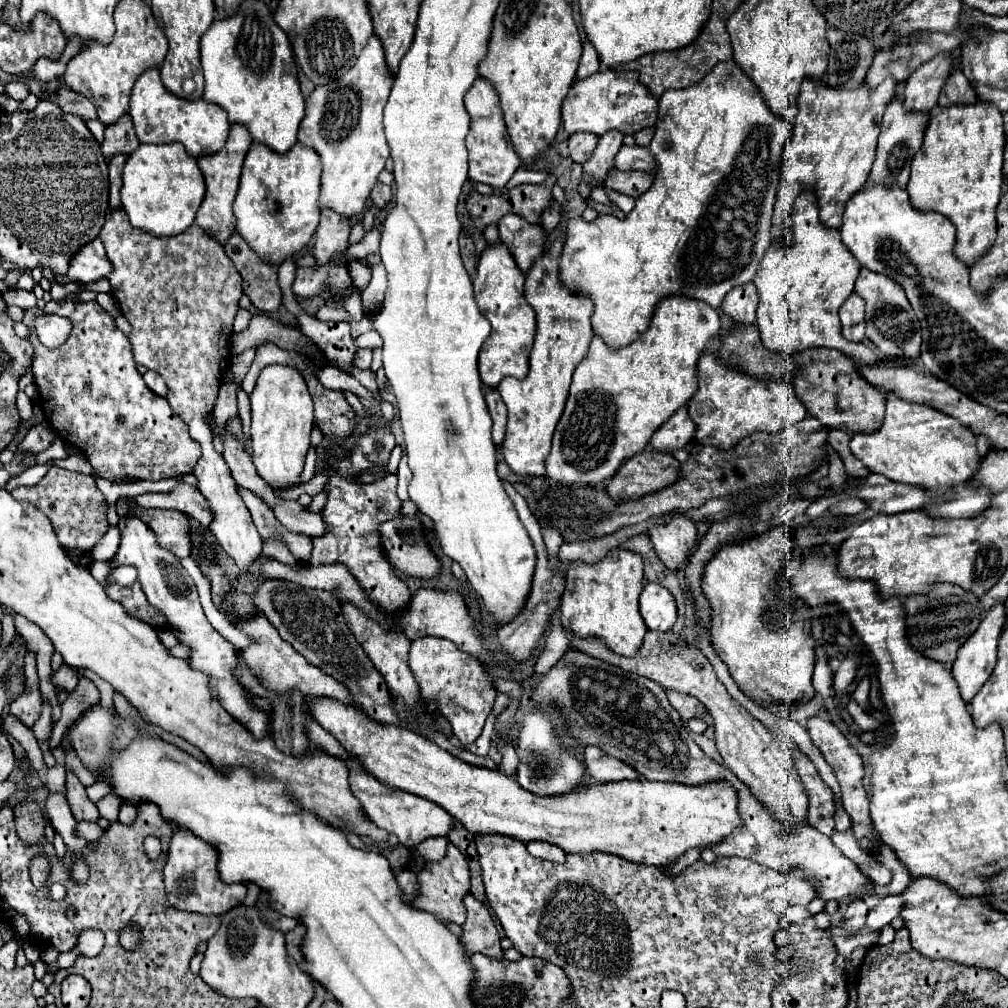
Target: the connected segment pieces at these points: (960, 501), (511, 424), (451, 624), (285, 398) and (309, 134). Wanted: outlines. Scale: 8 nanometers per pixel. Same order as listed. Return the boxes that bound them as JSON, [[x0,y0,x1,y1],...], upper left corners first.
[[850,394,992,518],[498,238,594,478],[398,590,490,662],[250,364,312,490],[298,36,394,218]]

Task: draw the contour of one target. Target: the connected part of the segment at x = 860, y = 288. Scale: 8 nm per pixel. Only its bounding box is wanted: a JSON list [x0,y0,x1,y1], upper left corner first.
[854,266,922,360]

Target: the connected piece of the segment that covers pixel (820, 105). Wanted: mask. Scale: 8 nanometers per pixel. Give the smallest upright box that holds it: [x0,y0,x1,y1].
[772,78,896,244]

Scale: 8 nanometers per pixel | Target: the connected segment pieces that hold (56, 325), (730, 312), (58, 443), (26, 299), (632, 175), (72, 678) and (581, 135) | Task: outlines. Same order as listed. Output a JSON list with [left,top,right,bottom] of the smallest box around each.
[[36,316,72,348],[722,282,760,324],[37,437,68,464],[4,290,36,310],[604,169,654,198],[52,664,80,692],[568,132,598,164]]

